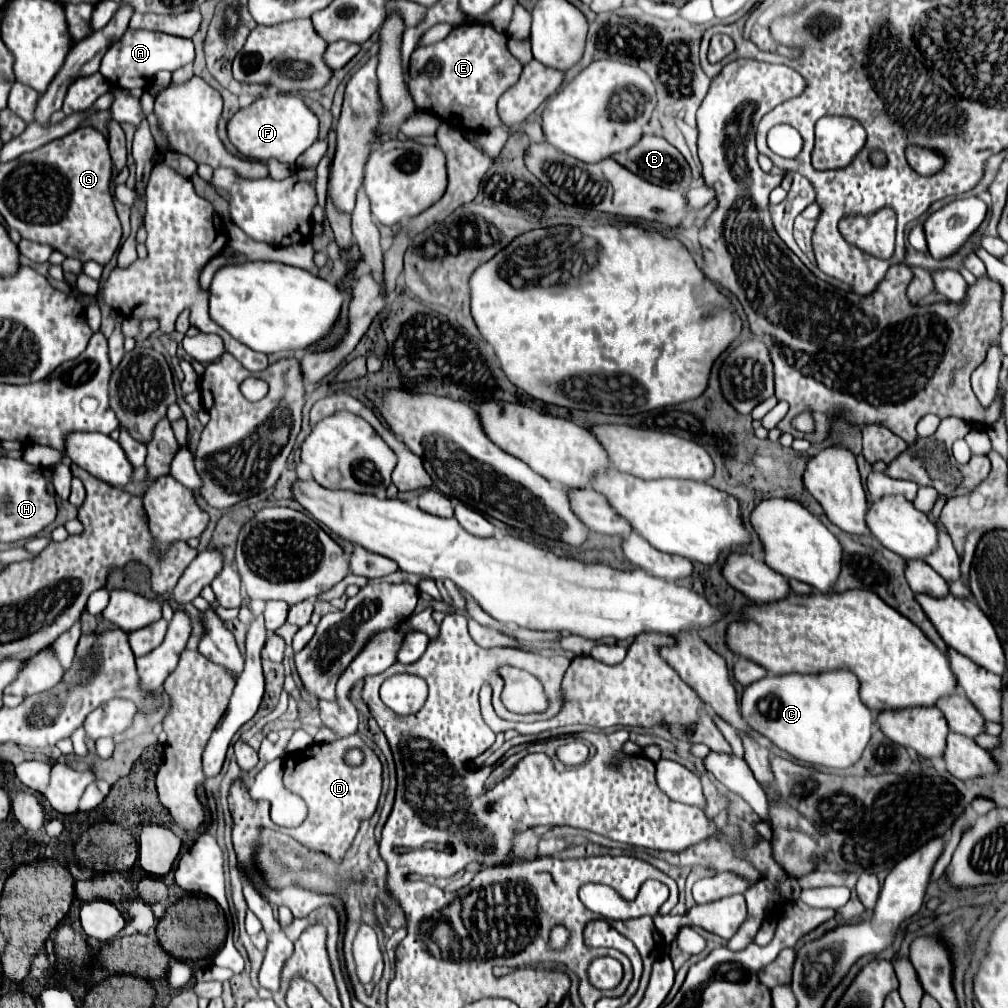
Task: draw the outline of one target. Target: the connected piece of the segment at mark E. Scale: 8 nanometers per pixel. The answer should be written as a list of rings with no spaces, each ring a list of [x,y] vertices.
[[[473,22],[473,24],[455,26],[449,32],[449,36],[443,38],[441,42],[417,48],[411,54],[411,62],[409,62],[409,90],[415,100],[415,106],[419,110],[433,112],[441,118],[459,120],[455,122],[455,126],[463,130],[489,130],[499,126],[501,118],[497,114],[497,100],[507,88],[511,88],[519,80],[523,68],[521,62],[509,52],[507,40],[509,40],[507,34],[497,32],[493,26]]]

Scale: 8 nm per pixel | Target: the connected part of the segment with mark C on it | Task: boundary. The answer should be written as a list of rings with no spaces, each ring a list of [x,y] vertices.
[[[847,670],[819,672],[819,674],[783,674],[783,676],[765,676],[743,690],[741,696],[741,716],[751,728],[767,736],[777,748],[785,750],[789,756],[813,764],[847,768],[859,760],[869,738],[873,714],[859,698],[859,682]]]

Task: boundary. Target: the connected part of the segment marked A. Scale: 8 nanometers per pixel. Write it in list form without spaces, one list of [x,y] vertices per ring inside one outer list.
[[[127,28],[125,36],[121,36],[119,42],[115,42],[107,54],[101,60],[101,74],[119,88],[147,88],[151,84],[151,78],[159,72],[159,70],[177,70],[189,62],[193,62],[195,58],[195,50],[193,50],[193,42],[185,40],[179,36],[169,36],[169,34],[161,34],[161,32],[151,32],[151,30],[133,30]]]

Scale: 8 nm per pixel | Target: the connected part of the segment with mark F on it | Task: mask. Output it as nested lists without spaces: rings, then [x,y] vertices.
[[[271,94],[257,98],[251,106],[241,108],[227,122],[229,142],[249,160],[267,162],[275,158],[285,164],[295,164],[295,160],[317,140],[319,120],[305,106],[299,96],[293,94]]]

